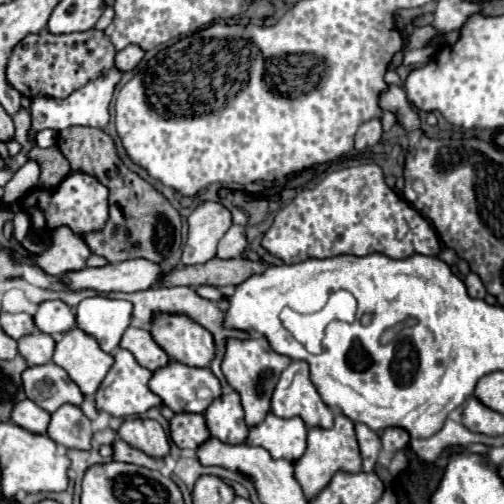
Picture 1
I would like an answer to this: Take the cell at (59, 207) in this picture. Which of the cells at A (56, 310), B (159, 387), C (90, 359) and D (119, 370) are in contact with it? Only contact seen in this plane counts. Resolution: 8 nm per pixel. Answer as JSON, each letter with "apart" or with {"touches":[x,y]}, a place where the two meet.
{"A":"apart","B":"apart","C":"apart","D":"apart"}

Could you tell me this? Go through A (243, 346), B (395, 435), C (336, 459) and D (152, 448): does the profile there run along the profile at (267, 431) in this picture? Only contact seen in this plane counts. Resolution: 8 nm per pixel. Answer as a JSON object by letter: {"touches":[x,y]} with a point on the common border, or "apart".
{"A":{"touches":[259,422]},"B":"apart","C":{"touches":[305,447]},"D":"apart"}

